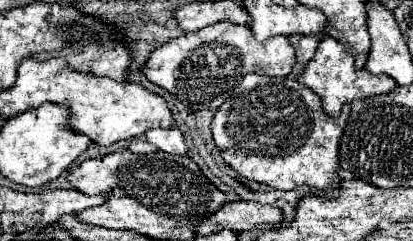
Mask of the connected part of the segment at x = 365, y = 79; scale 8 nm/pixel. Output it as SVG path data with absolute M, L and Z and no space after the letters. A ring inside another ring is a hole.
M323 37L319 41L319 47L317 47L313 59L307 63L305 71L299 75L297 81L303 83L305 87L309 87L311 91L315 91L321 97L323 111L329 117L339 117L341 105L345 105L345 103L351 103L355 99L373 97L373 95L379 95L379 93L389 93L397 87L395 79L391 79L387 75L371 75L365 69L355 69L353 55L345 49L343 43L335 41L333 37Z

